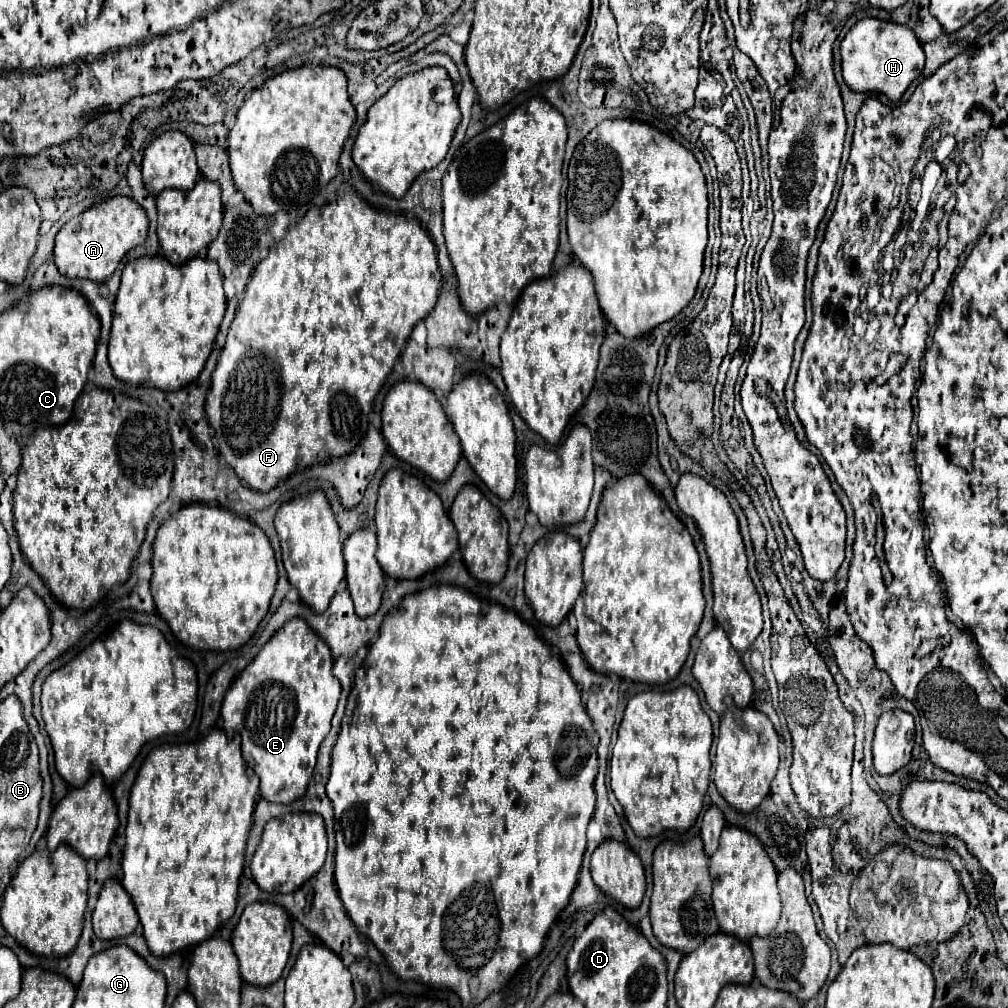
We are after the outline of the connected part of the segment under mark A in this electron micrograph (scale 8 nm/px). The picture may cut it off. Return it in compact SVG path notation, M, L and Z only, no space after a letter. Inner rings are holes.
M118 195L108 201L96 203L78 217L70 219L56 235L54 263L66 277L106 281L116 271L122 257L144 243L148 233L146 211L130 197Z

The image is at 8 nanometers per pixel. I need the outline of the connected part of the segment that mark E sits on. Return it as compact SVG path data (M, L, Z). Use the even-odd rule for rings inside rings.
M294 617L274 633L274 637L260 649L260 653L236 677L224 695L222 729L230 735L240 733L242 755L260 777L260 795L266 801L292 803L306 793L308 781L314 773L318 747L330 733L330 721L342 691L340 681L332 675L332 665L334 659L326 643L308 627L304 619Z

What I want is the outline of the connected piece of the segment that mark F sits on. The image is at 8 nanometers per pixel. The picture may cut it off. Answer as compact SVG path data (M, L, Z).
M352 189L344 191L334 203L324 205L320 217L318 207L312 207L300 223L290 227L284 239L270 249L268 257L262 259L252 273L244 299L238 305L234 323L230 325L226 345L212 373L212 391L210 397L206 399L206 415L214 429L216 449L224 459L224 463L234 469L238 479L248 483L248 487L252 487L254 491L270 491L296 469L304 469L314 463L326 463L330 459L336 459L338 455L354 451L362 435L366 435L368 415L376 393L380 391L382 383L392 371L406 339L410 337L412 327L434 309L438 289L440 289L440 271L438 271L436 247L430 233L418 223L418 219L408 219L400 213L374 209Z

